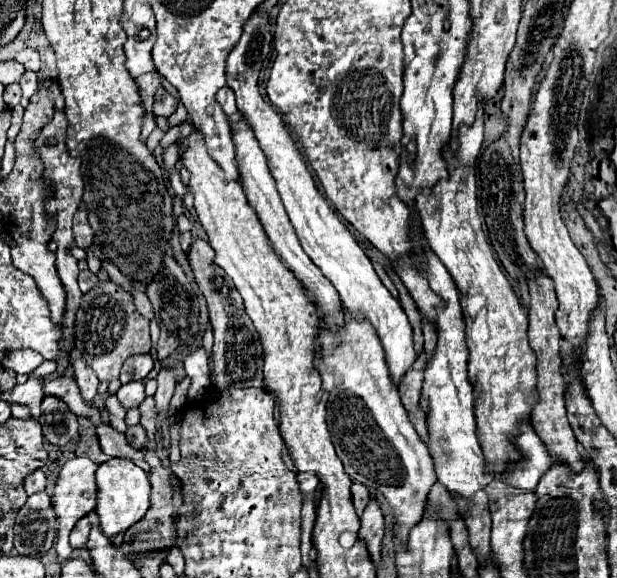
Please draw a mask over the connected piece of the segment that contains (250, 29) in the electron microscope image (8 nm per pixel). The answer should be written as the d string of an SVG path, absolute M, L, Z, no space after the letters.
M252 14L248 22L244 24L244 32L236 48L228 56L228 86L236 94L238 110L248 120L260 148L264 150L272 176L276 178L276 188L280 192L282 204L290 216L290 222L296 230L296 236L304 248L304 252L312 258L312 262L322 270L322 274L336 286L344 308L352 318L366 318L384 348L386 364L390 370L390 380L398 386L404 378L404 374L410 370L410 366L416 360L414 340L412 340L412 326L400 306L400 302L388 292L388 288L380 282L370 258L364 254L364 250L358 246L354 236L348 232L348 228L340 222L336 212L328 206L324 196L318 192L312 174L308 172L298 148L294 146L290 132L286 130L280 114L264 100L258 88L258 72L262 62L266 60L270 52L272 32L266 14Z

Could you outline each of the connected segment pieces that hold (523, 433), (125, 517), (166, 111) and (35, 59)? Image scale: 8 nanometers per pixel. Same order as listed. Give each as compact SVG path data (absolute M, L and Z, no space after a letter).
M528 420L518 424L518 434L512 436L512 442L520 452L520 460L506 464L500 482L518 490L534 490L544 470L552 464L552 456Z
M110 458L98 466L96 472L96 486L98 486L98 506L96 514L100 518L102 532L108 538L114 538L118 532L128 530L136 524L148 510L150 500L150 480L148 474L126 458Z
M158 88L154 96L154 114L168 118L176 110L176 106L178 106L178 100L172 94L168 94L164 88Z
M26 48L26 50L22 50L22 52L18 52L18 54L16 54L16 60L18 60L18 62L22 62L26 70L40 72L40 66L42 66L42 62L40 62L40 54L38 54L36 50L32 50L32 48Z

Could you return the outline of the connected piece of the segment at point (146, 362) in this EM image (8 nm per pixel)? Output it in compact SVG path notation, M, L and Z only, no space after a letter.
M136 354L130 356L120 372L120 382L128 384L132 380L146 380L146 376L150 374L150 370L154 368L154 360L150 354Z

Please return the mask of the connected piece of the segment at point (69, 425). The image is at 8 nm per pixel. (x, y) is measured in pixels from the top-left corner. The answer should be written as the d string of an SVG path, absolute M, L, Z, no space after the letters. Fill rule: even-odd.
M44 396L40 410L42 410L40 424L42 424L44 438L58 446L68 444L72 436L78 432L76 414L70 414L68 406L54 396Z

